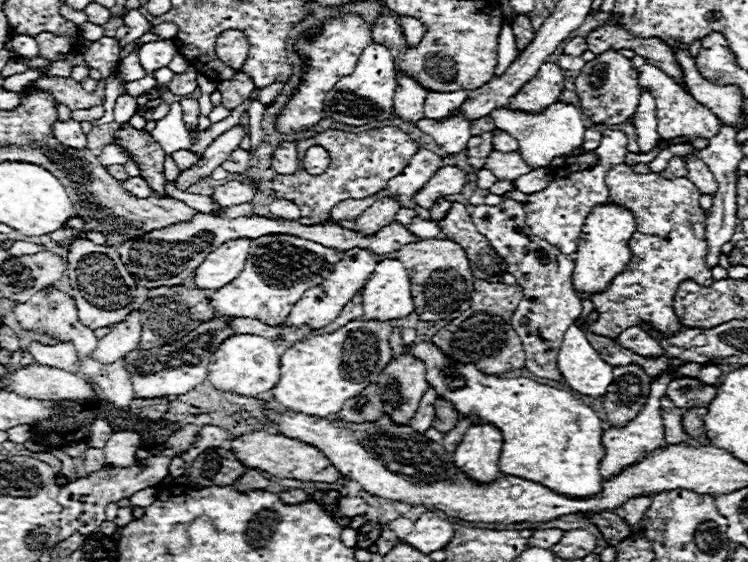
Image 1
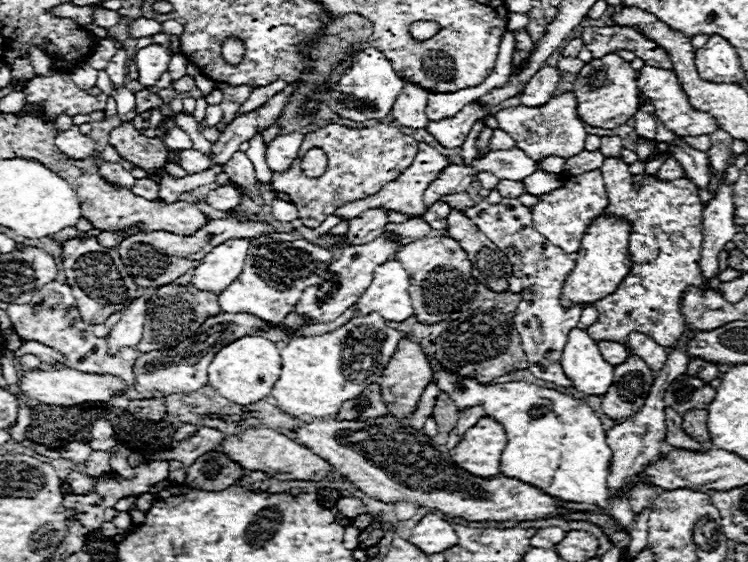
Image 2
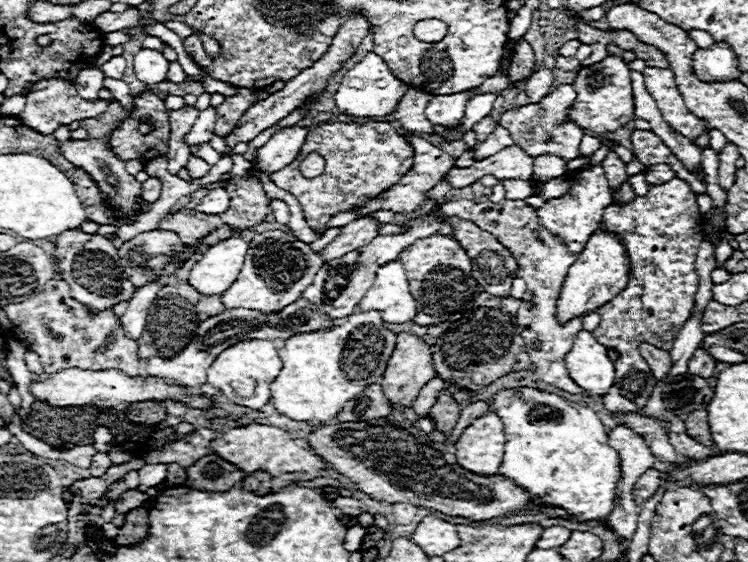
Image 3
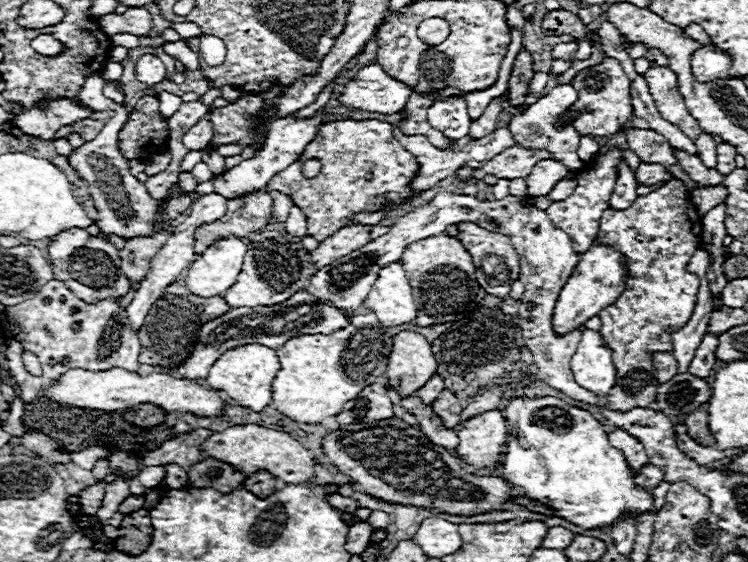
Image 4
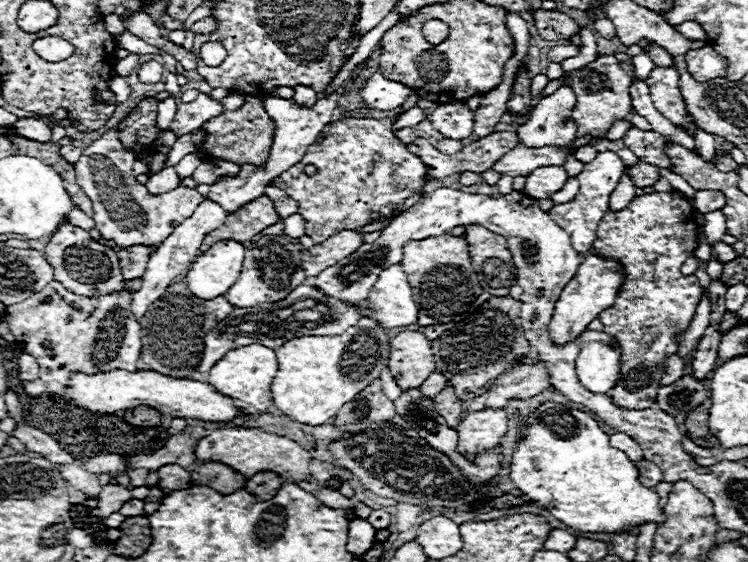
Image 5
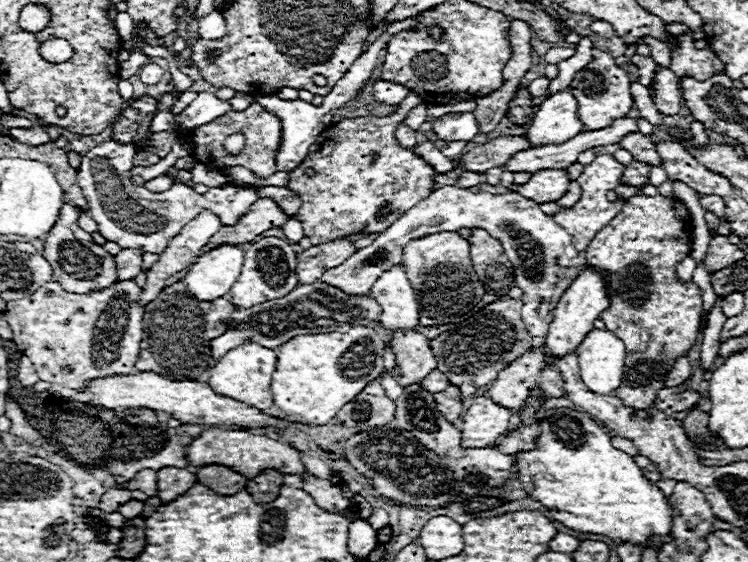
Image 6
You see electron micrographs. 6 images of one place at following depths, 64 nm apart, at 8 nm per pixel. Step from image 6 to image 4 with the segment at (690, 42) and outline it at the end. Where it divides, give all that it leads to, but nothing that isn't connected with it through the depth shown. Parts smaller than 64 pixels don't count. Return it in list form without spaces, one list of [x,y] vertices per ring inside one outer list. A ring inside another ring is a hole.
[[[702,46],[692,54],[692,72],[698,82],[710,82],[716,78],[730,78],[730,66],[732,66],[732,56],[722,52],[716,46]]]

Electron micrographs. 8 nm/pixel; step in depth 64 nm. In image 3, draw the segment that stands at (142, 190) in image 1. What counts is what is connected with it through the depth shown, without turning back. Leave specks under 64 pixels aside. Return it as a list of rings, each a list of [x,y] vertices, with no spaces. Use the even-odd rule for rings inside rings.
[[[148,178],[148,180],[144,180],[144,182],[142,182],[142,198],[144,198],[146,202],[156,202],[158,196],[160,196],[160,188],[162,188],[162,184],[160,184],[158,178]]]

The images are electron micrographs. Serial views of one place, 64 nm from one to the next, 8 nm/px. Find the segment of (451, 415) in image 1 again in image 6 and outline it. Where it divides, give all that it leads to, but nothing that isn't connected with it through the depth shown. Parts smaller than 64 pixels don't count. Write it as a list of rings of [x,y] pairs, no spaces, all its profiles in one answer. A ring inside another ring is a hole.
[[[448,386],[444,392],[438,392],[434,394],[434,400],[436,400],[436,408],[440,410],[440,414],[444,414],[444,418],[450,422],[450,424],[456,424],[462,416],[462,398],[460,398],[460,392],[456,390],[456,386]]]

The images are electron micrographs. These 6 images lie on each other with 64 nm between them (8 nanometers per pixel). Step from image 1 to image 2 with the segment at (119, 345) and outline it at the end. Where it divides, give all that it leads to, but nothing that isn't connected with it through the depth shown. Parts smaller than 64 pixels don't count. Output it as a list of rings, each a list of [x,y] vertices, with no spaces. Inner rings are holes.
[[[136,298],[134,302],[130,302],[128,310],[124,312],[120,322],[112,328],[108,336],[108,350],[112,354],[116,354],[124,346],[136,348],[136,344],[142,338],[142,330],[144,330],[144,314],[146,314],[144,298]]]

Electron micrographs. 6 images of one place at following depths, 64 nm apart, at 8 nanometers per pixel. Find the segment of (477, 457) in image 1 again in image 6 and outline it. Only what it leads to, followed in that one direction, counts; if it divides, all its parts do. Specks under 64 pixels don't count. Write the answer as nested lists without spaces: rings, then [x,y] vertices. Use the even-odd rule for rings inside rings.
[[[478,396],[466,410],[462,424],[462,448],[488,448],[494,446],[500,436],[508,434],[510,410],[494,404],[486,396]]]

